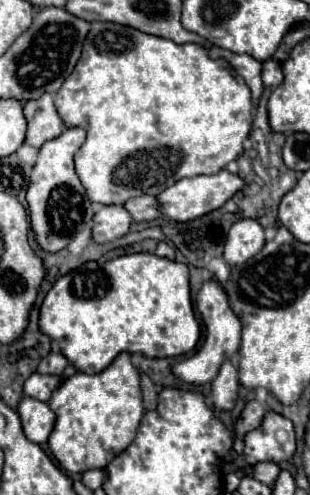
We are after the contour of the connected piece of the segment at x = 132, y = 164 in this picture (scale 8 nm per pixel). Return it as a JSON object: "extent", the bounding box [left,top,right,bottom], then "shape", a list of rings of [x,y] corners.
{"extent":[55,21,253,205],"shape":[[[101,21],[91,23],[91,31],[83,43],[81,59],[77,61],[75,71],[65,79],[61,89],[55,93],[55,103],[57,103],[57,111],[61,111],[61,119],[67,127],[79,125],[79,127],[85,127],[85,131],[87,131],[85,143],[75,153],[75,171],[77,171],[83,187],[87,189],[89,199],[95,203],[103,203],[103,205],[123,205],[129,199],[143,195],[143,193],[159,195],[161,191],[165,191],[165,187],[177,183],[179,179],[195,177],[195,175],[213,175],[213,173],[221,171],[223,167],[227,167],[227,163],[231,163],[233,159],[237,159],[243,153],[243,141],[247,139],[247,135],[251,131],[251,121],[253,121],[253,115],[251,115],[253,105],[251,105],[249,87],[243,83],[243,79],[237,75],[237,71],[225,59],[209,59],[207,47],[203,47],[199,43],[179,45],[179,43],[173,43],[163,37],[147,35],[133,27],[125,27],[125,25],[117,25],[117,23],[101,23]]]}

